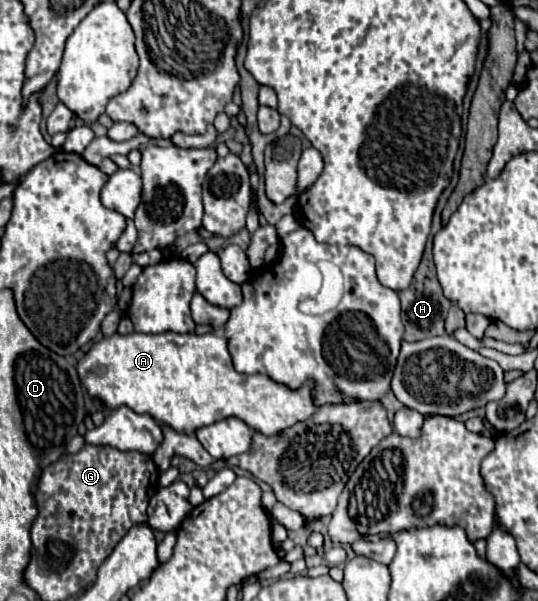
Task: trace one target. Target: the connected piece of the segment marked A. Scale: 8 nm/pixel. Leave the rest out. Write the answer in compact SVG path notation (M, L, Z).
M160 333L160 335L112 335L98 341L78 363L78 373L82 385L88 389L92 397L98 397L108 409L116 409L126 405L136 413L148 413L158 423L170 425L180 433L194 433L200 427L212 425L226 417L238 417L248 427L260 431L262 435L278 435L280 431L312 417L316 413L314 405L314 387L316 383L308 379L302 387L290 389L282 383L272 381L268 375L244 375L238 373L232 365L232 357L228 351L228 339L220 333Z

